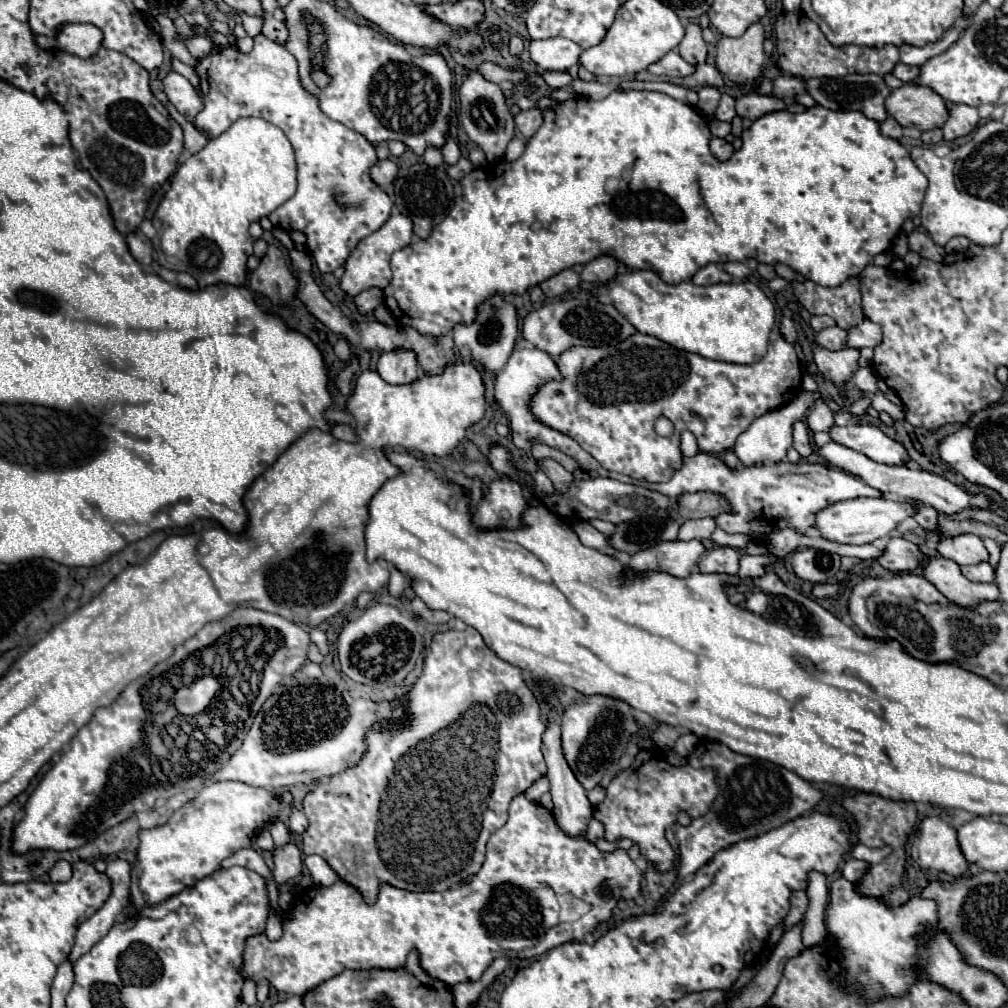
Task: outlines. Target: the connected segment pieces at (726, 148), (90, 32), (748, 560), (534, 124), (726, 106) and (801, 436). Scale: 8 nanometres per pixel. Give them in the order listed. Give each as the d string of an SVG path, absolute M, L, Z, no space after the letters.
M713 138L713 140L711 140L711 152L713 152L713 156L715 156L717 160L725 162L725 160L729 160L729 158L733 156L733 146L731 146L727 140Z
M67 24L57 36L57 48L71 52L79 58L91 58L97 54L103 42L103 32L93 24Z
M765 554L765 556L741 556L741 568L739 576L741 578L759 578L765 574L767 566L775 566L779 562L777 556Z
M533 107L529 110L521 111L514 116L514 123L517 125L517 130L525 136L525 138L531 138L537 128L541 126L543 122L543 111Z
M723 94L721 100L719 100L719 108L717 108L717 112L715 112L715 118L717 118L717 120L731 122L733 116L735 116L735 100L733 100L731 96Z
M797 420L797 422L793 424L793 448L795 448L803 458L811 456L811 452L813 452L811 444L809 444L809 436L807 436L807 426L805 426L801 420Z

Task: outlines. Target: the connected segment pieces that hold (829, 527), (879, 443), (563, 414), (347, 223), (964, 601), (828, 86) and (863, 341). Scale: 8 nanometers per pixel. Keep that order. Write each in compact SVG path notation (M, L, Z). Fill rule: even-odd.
M855 498L819 510L815 516L815 528L829 542L871 544L877 538L887 538L889 532L893 532L907 516L913 516L909 502L893 502L887 498Z
M849 424L849 426L833 426L831 438L847 448L853 448L857 452L863 452L867 458L887 464L887 466L901 466L909 462L909 454L905 446L893 438L889 438L885 432L881 432L877 426L871 424Z
M635 332L617 346L571 346L557 356L555 364L561 372L561 380L543 382L529 400L529 410L535 420L571 436L605 470L621 472L647 482L667 482L673 472L681 468L683 454L679 446L683 430L693 432L701 452L721 454L735 444L737 436L745 432L755 418L785 406L801 392L801 366L793 344L789 344L785 338L771 342L767 354L749 366L707 360L699 354L677 350L659 338L641 332ZM659 416L665 416L675 424L673 436L663 438L655 434L653 422Z
M263 34L255 36L255 46L249 54L239 52L235 46L217 48L217 52L197 62L195 72L201 80L201 92L205 100L205 108L193 120L197 130L215 138L223 134L235 120L243 116L259 116L285 132L285 136L289 138L295 150L297 192L277 210L273 210L269 214L269 220L275 228L281 228L287 232L301 230L307 236L307 244L305 244L307 252L323 274L333 272L339 266L345 266L351 250L355 250L355 246L365 236L379 230L387 222L389 212L393 208L393 202L389 200L389 196L369 176L371 166L377 162L373 144L367 142L359 132L349 130L347 126L329 120L319 108L317 98L303 88L299 80L295 56L285 46L279 46L277 42L265 38Z
M943 556L931 558L923 568L925 578L951 602L963 608L973 608L985 600L999 600L999 588L995 584L969 582L953 560Z
M847 74L843 78L801 78L805 82L805 88L807 88L807 94L823 108L827 110L859 110L863 112L867 118L873 118L877 122L885 120L887 118L887 112L883 108L885 104L885 98L889 96L891 88L887 88L885 80L881 76L875 76L875 74Z
M863 320L861 324L857 324L855 328L849 330L849 336L847 336L847 344L851 348L875 348L879 342L883 340L883 334L881 334L881 328L879 324L873 324L871 320Z

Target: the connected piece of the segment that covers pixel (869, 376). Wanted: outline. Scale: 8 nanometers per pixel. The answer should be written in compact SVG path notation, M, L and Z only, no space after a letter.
M865 366L865 368L859 368L853 376L853 382L859 390L863 392L877 392L877 374L873 372L873 368Z

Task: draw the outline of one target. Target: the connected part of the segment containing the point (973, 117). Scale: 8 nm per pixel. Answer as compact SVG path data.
M947 102L947 112L949 112L949 118L941 128L945 140L955 140L959 136L965 136L973 132L979 124L979 114L977 114L977 108L973 106Z

